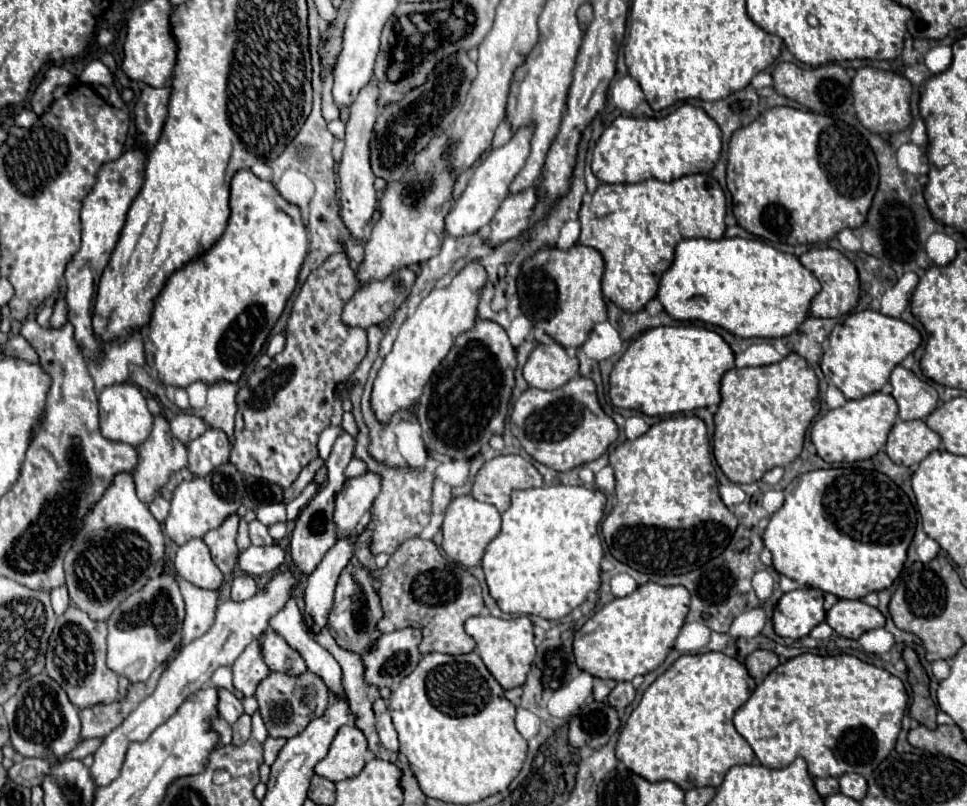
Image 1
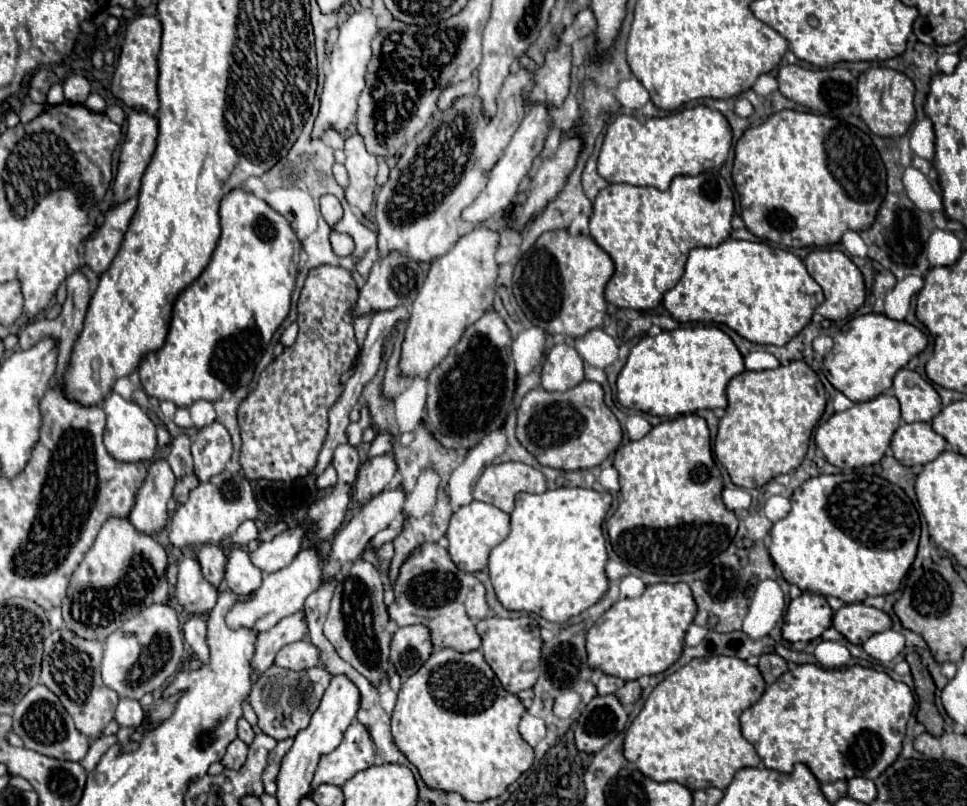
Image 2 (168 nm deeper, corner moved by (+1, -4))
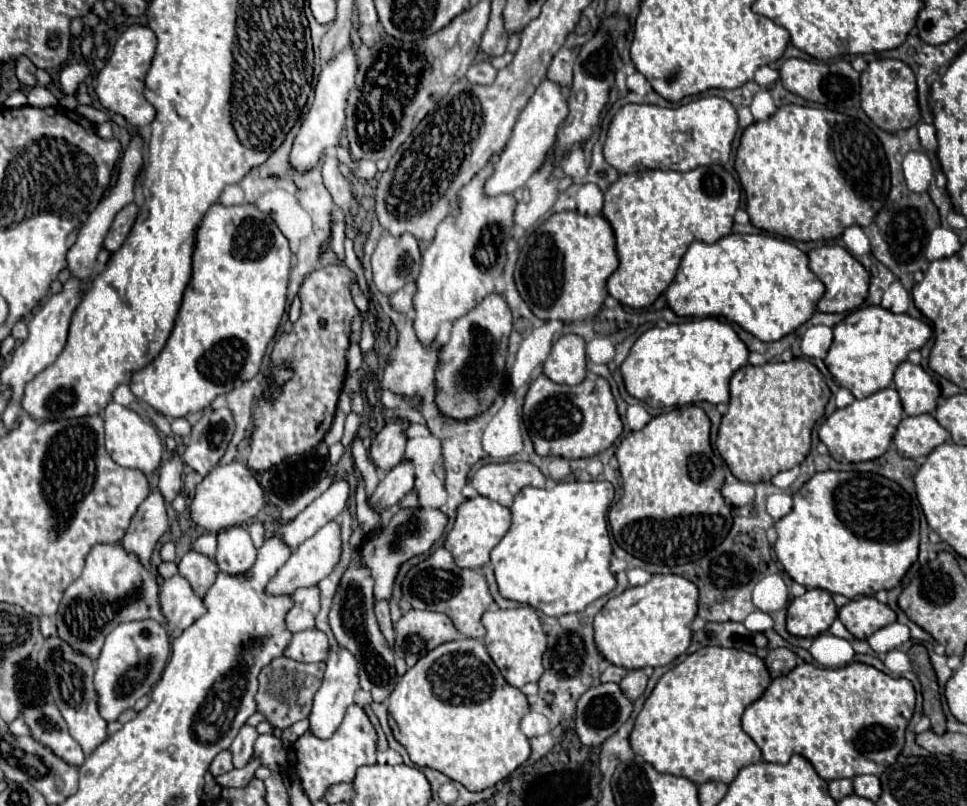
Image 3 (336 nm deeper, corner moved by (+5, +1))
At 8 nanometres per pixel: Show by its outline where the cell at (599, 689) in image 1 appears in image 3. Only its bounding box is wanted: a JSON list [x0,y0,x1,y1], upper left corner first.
[602,665,628,683]

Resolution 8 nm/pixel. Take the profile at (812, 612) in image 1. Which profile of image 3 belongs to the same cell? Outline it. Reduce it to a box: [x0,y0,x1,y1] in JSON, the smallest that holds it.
[786,589,838,637]

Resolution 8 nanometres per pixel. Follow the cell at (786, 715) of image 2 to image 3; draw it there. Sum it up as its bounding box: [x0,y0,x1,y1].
[742,663,916,781]

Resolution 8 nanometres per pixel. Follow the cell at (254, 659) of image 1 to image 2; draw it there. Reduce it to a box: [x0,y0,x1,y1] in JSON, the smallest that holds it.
[252,612,306,682]

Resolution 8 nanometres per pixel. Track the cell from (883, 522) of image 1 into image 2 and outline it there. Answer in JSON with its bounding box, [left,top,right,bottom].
[768,472,920,604]

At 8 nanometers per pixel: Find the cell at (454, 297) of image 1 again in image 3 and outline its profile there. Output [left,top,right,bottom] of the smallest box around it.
[414,151,516,345]

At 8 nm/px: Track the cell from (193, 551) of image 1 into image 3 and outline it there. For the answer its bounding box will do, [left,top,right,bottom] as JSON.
[160,575,206,637]

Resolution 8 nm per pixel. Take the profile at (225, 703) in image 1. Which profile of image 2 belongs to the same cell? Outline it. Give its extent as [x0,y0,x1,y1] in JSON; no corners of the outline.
[238,718,254,744]

